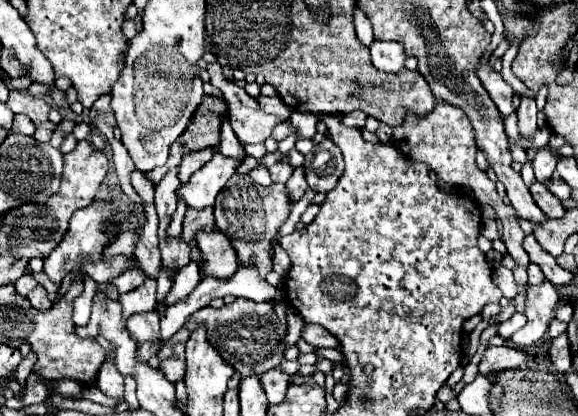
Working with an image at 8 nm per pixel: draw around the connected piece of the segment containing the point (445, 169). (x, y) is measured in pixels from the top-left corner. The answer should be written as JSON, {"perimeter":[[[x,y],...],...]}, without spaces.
{"perimeter":[[[438,103],[434,107],[434,111],[430,115],[426,115],[424,119],[410,113],[406,117],[406,123],[394,129],[394,143],[398,145],[398,149],[414,161],[422,161],[426,165],[430,165],[436,175],[440,177],[440,181],[450,183],[450,185],[470,185],[474,191],[474,197],[478,203],[482,205],[492,205],[496,215],[502,221],[502,229],[504,229],[504,243],[508,247],[508,253],[514,257],[516,265],[527,267],[528,253],[522,249],[522,239],[524,239],[524,231],[520,229],[518,221],[516,221],[516,211],[510,205],[504,205],[502,199],[496,193],[496,185],[494,181],[488,179],[486,173],[482,173],[476,167],[476,145],[474,145],[474,131],[468,123],[468,117],[458,109],[458,107],[450,107],[448,103]]]}

